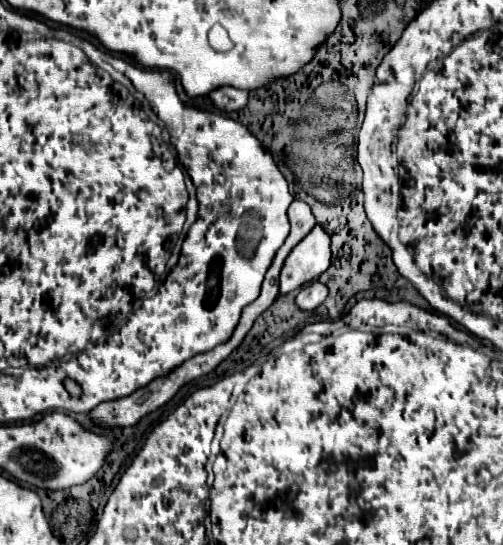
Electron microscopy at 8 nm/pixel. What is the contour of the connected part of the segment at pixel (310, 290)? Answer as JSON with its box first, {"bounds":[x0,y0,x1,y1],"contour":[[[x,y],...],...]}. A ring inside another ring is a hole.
{"bounds":[296,280,328,312],"contour":[[[316,280],[316,282],[304,286],[304,288],[298,292],[296,304],[298,304],[302,310],[312,312],[312,310],[316,310],[316,308],[326,300],[326,296],[328,296],[328,288],[326,288],[322,282]]]}

